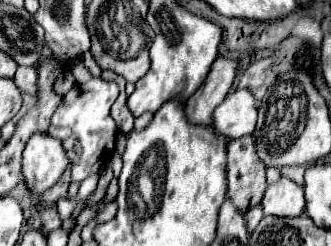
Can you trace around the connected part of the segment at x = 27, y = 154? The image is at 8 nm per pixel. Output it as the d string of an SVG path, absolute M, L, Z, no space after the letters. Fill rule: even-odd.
M50 134L30 136L22 154L22 176L28 196L38 198L44 190L50 190L62 176L68 164L68 156L58 138Z

